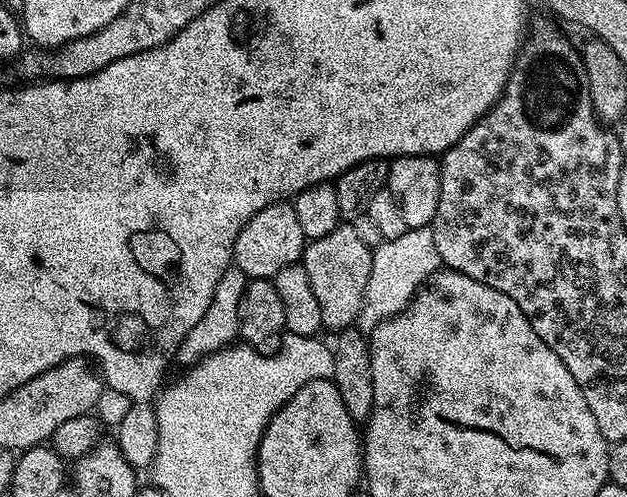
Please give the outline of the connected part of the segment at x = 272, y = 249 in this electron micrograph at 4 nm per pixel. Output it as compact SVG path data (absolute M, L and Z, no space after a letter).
M293 202L273 203L260 209L260 213L256 213L256 217L252 217L252 221L248 221L244 229L240 229L234 242L232 263L241 269L249 280L273 280L274 275L280 273L280 269L301 260L307 242L304 229L300 229L300 220L296 217Z

